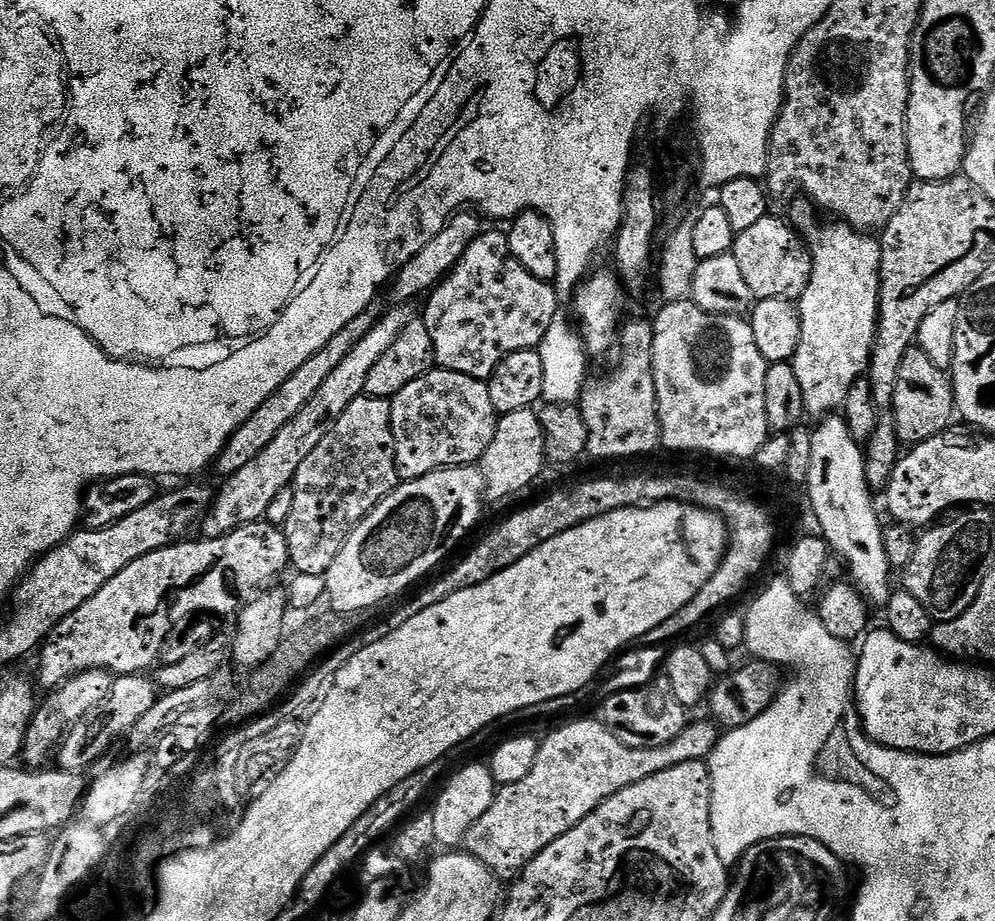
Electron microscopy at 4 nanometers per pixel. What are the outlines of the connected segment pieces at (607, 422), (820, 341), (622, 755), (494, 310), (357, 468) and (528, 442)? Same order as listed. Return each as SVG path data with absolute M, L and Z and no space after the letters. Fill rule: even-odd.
M630 320L621 327L618 337L620 357L612 373L593 384L592 381L585 383L578 401L580 416L588 431L587 455L596 460L628 460L631 456L648 456L662 444L652 369L652 324L644 320Z
M799 199L792 204L790 223L810 245L812 281L798 301L802 338L798 338L798 350L790 363L798 378L798 386L802 388L805 413L809 417L824 418L843 409L844 400L867 373L868 363L872 360L876 321L880 319L880 241L842 222L832 222L829 228L819 228L816 225L817 209L807 199Z
M693 719L685 724L682 734L666 746L630 748L618 742L616 732L607 724L596 720L572 720L543 737L534 758L534 770L530 770L522 782L503 785L493 798L490 810L465 834L463 851L501 881L508 882L519 876L550 842L574 830L582 818L602 806L606 798L618 794L618 790L626 790L626 786L634 786L634 782L642 782L642 778L653 774L662 774L662 770L670 770L670 766L682 766L682 762L707 761L722 735L711 719Z
M481 231L479 238L470 242L466 254L452 267L451 272L432 289L427 297L422 319L430 334L435 363L443 371L457 372L475 380L487 381L507 356L515 352L539 349L546 330L558 319L558 293L549 281L534 278L508 253L508 238L503 231Z
M360 396L342 413L342 418L334 422L330 434L318 442L318 447L306 457L306 462L298 466L298 474L292 479L294 507L290 518L286 518L282 535L288 547L291 567L299 574L327 576L334 558L353 532L388 495L398 487L396 471L396 451L392 433L392 401L375 400L372 396Z
M532 408L503 413L497 419L494 438L490 438L490 446L486 446L486 454L482 454L478 465L487 499L508 500L526 491L539 478L543 468L546 468L544 431L540 428L539 415Z

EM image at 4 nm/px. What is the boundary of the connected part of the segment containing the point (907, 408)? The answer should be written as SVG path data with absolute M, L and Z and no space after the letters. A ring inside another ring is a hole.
M919 346L906 350L902 366L898 366L898 382L894 382L891 414L901 445L915 446L949 431L948 423L956 412L956 399L949 373L934 366Z

